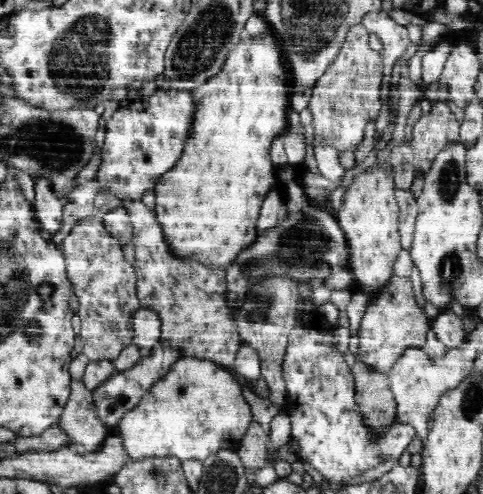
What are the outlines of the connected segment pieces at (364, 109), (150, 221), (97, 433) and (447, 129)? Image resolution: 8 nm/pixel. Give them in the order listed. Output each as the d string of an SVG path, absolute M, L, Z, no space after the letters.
M362 21L351 26L334 60L314 82L309 100L315 129L314 144L334 145L342 152L351 150L362 143L364 127L369 119L377 118L381 108L382 59L370 48L370 35Z
M141 200L123 201L123 207L133 219L137 296L144 308L154 308L163 317L161 342L184 341L190 352L188 356L214 361L236 374L235 354L241 344L237 328L224 308L224 267L204 264L192 256L176 256L175 249L164 238L166 232L162 223L156 220L156 210L148 208Z
M72 379L70 382L70 396L64 408L66 412L60 414L58 422L68 432L72 442L83 452L97 450L109 430L96 418L92 406L92 391L82 380Z
M445 102L432 104L427 115L422 115L421 119L413 128L413 143L411 146L403 144L392 149L391 158L392 165L396 166L396 185L400 191L408 191L412 187L416 176L416 171L428 173L434 158L445 145L448 140L452 140L452 136L461 126L461 122L450 112L450 107Z

